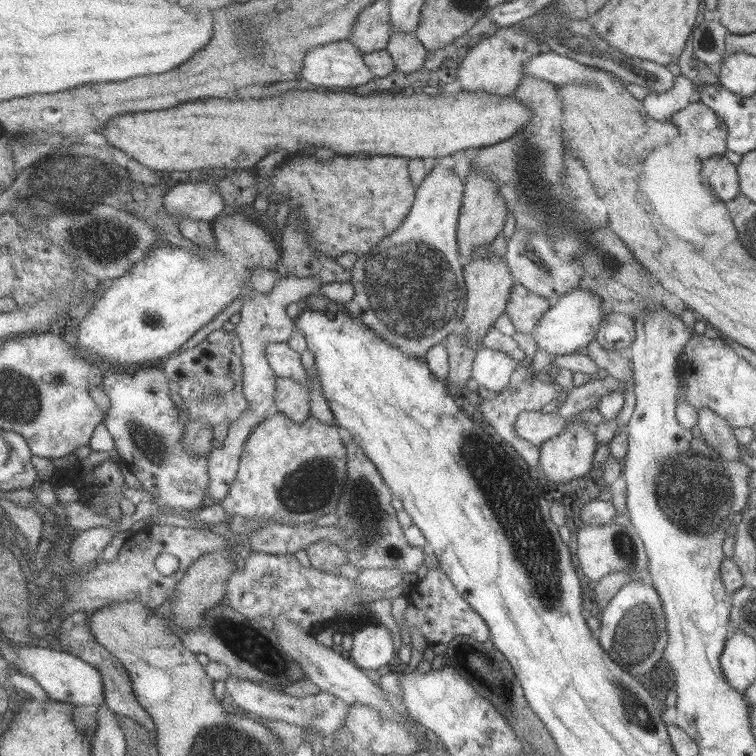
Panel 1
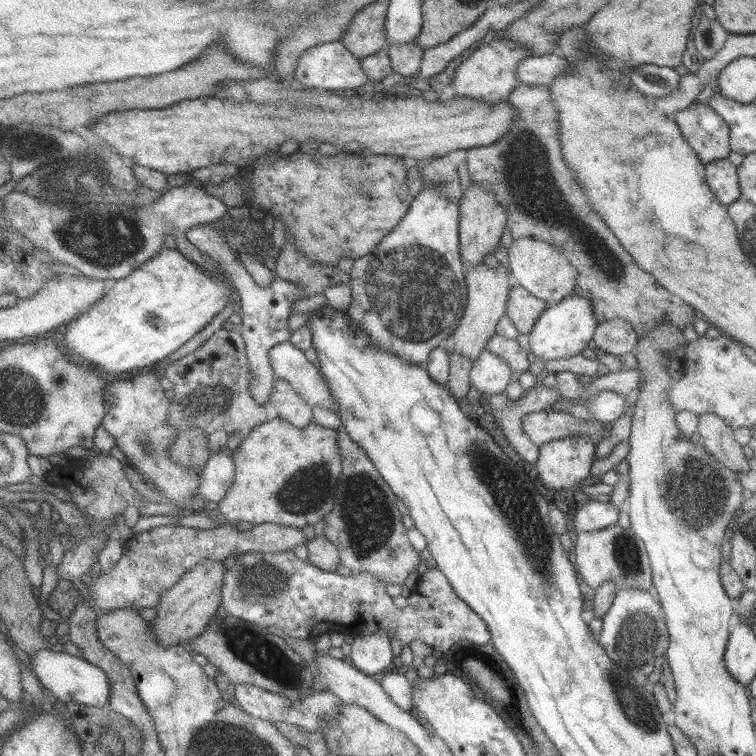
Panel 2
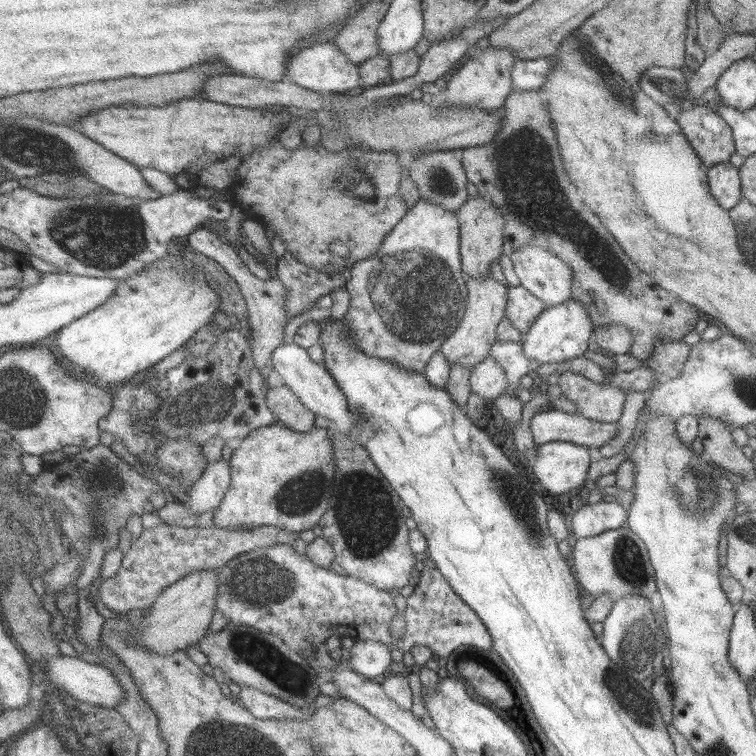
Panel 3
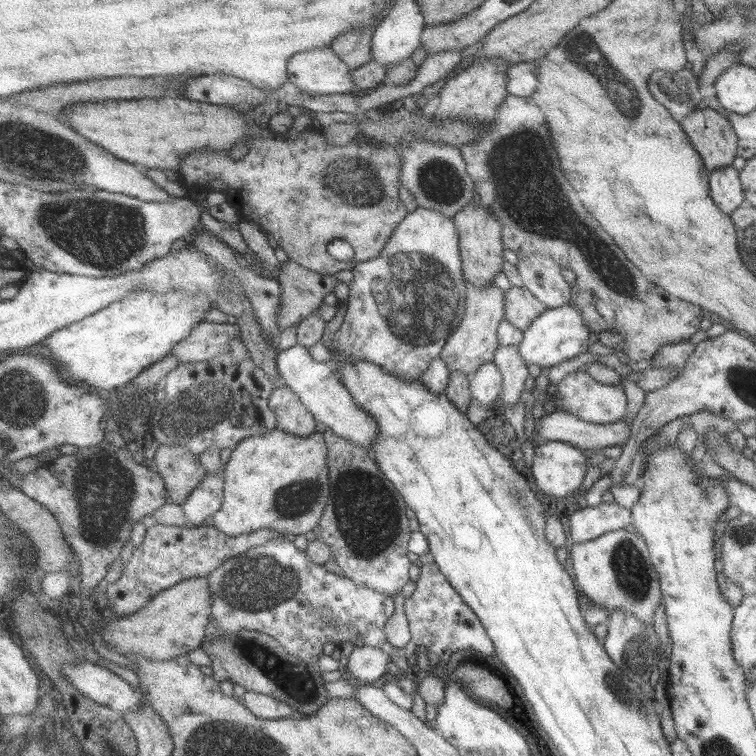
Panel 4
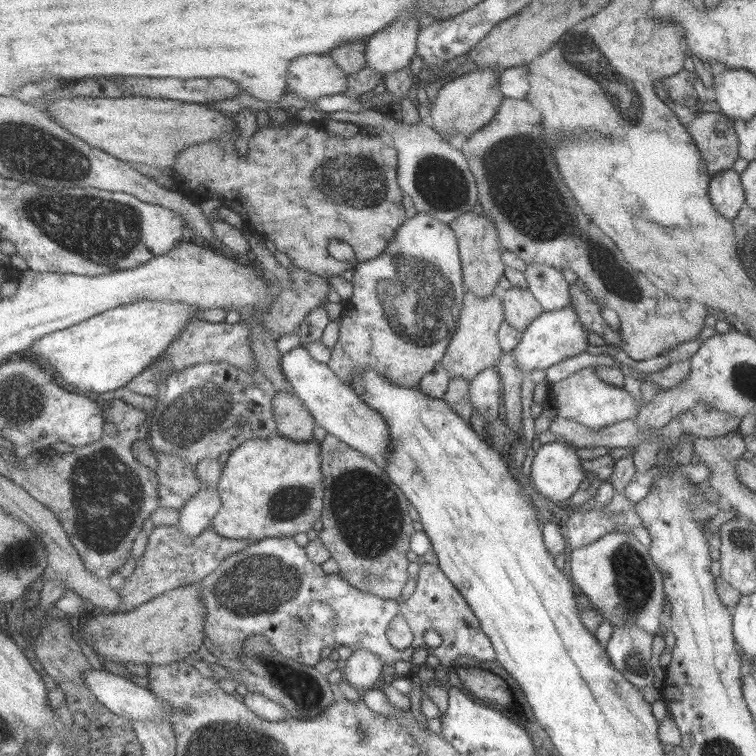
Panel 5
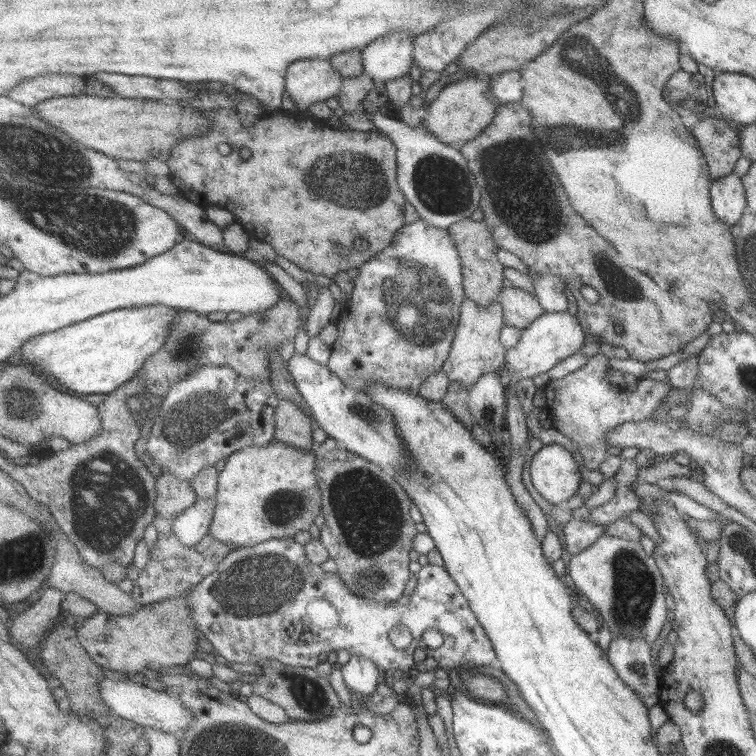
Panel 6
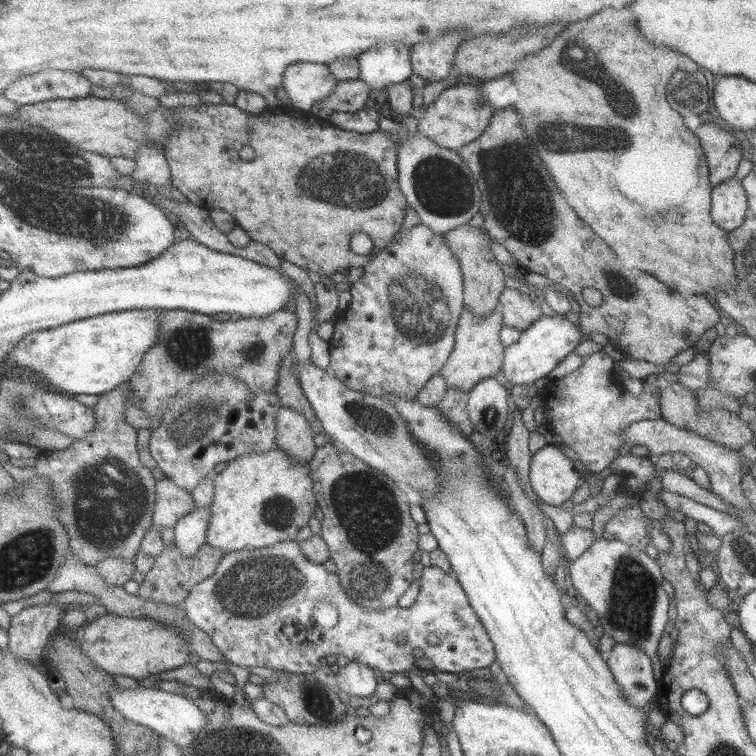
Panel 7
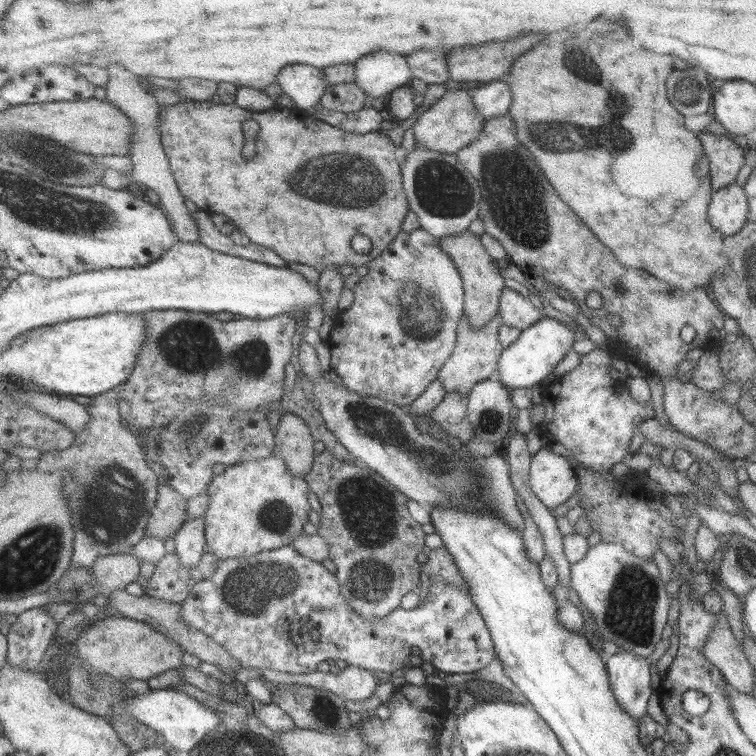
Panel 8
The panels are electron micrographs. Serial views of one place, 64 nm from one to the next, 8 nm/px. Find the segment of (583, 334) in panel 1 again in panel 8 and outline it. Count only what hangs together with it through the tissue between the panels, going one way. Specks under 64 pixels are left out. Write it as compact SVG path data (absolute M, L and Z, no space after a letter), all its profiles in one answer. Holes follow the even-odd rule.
M543 318L533 326L521 331L519 337L509 346L505 346L499 359L499 372L496 379L508 390L524 390L537 385L539 380L552 372L555 365L568 350L578 335L571 332L567 324L551 318Z

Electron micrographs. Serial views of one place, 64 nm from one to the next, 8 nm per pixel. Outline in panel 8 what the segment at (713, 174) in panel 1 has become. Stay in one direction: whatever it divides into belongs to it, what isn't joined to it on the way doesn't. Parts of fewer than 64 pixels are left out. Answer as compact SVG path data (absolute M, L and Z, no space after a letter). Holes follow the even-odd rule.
M733 181L712 191L708 221L723 236L736 233L748 220L748 202L743 187Z

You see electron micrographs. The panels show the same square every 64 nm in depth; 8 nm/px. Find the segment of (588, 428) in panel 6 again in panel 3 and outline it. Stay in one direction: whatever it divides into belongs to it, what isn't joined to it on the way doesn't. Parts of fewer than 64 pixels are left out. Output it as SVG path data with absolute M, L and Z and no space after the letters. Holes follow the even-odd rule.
M572 372L559 373L556 384L563 396L577 407L578 414L602 423L615 423L621 416L625 394Z

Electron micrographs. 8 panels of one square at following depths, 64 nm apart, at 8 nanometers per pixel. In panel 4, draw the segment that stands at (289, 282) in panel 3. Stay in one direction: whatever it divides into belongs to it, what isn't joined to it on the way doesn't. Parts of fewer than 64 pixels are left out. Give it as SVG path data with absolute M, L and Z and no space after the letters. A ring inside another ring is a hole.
M289 259L275 277L283 288L279 328L298 326L313 315L337 288L337 276L324 275Z

